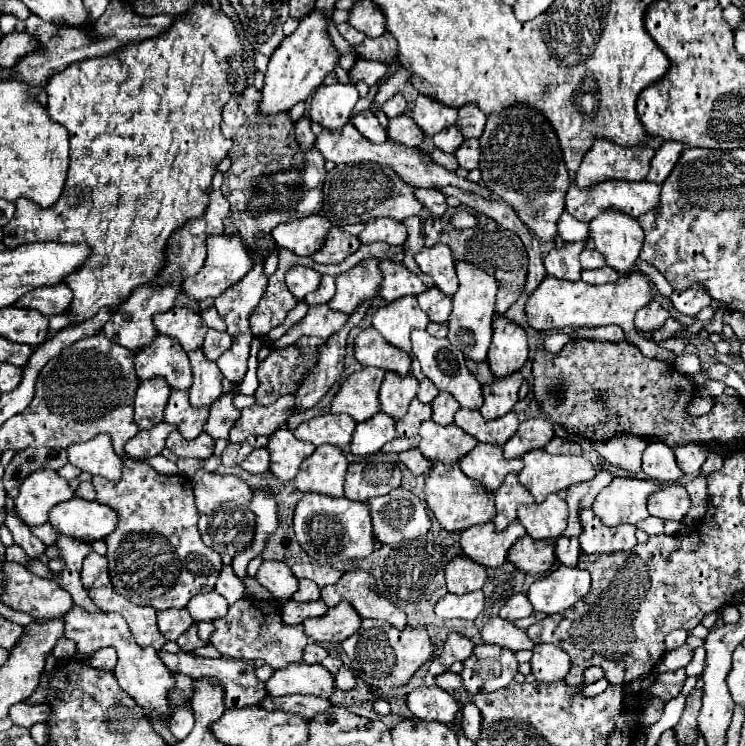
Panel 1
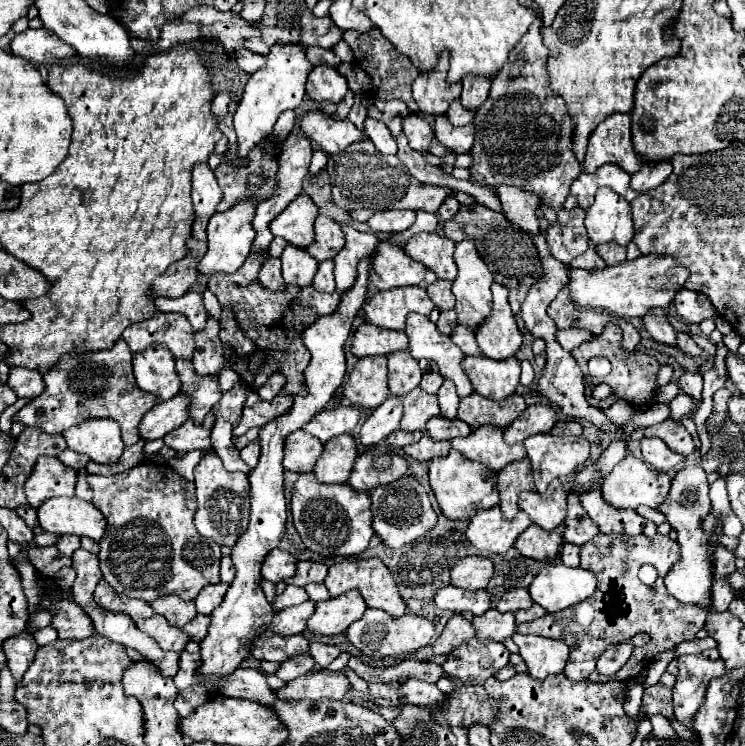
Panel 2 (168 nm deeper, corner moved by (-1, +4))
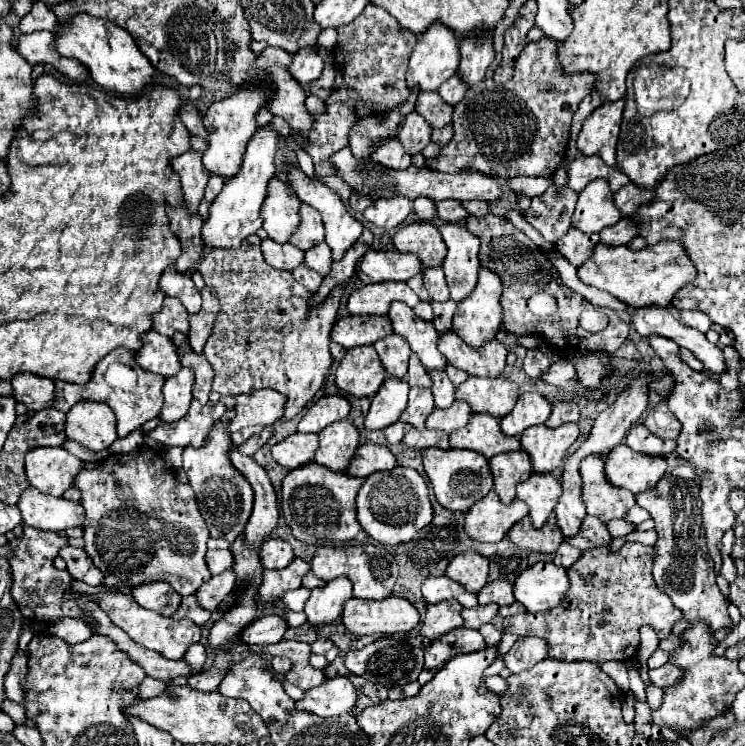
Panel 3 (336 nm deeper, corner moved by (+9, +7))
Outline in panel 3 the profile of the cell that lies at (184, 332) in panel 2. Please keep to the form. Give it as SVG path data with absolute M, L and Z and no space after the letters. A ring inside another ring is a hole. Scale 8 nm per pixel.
M166 297L162 309L152 315L152 329L166 337L172 337L176 331L186 335L188 333L188 313L184 305L174 297Z

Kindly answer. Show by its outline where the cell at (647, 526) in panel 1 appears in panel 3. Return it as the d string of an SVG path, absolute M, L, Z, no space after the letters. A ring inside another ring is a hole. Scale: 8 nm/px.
M634 505L632 509L630 509L630 513L626 513L626 517L624 517L628 523L634 523L634 525L638 525L638 523L642 523L642 521L646 521L646 519L650 519L650 513L646 511L646 509L642 509L640 505Z

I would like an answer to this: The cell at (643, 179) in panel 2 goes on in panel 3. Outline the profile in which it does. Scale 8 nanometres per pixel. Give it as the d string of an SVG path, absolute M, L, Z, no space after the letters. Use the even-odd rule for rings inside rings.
M630 181L628 185L620 187L618 193L614 193L614 203L618 205L618 209L622 209L622 215L630 215L638 205L648 203L652 197L654 189L642 189Z

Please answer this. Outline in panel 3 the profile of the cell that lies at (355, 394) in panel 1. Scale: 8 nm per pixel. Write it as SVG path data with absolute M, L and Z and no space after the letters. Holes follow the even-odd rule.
M370 345L350 349L336 369L336 387L352 397L372 397L384 379L386 371Z

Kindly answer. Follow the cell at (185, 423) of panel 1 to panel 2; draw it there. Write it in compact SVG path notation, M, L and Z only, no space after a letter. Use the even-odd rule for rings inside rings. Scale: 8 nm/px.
M178 360L176 362L180 380L182 380L182 392L192 396L192 408L190 418L200 424L200 420L206 418L206 414L214 408L214 404L220 400L222 390L218 386L218 376L196 376L190 360Z

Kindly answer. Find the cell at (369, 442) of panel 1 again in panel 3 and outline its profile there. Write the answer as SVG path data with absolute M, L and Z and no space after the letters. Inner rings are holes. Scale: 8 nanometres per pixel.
M394 377L386 379L382 387L378 389L378 393L372 397L370 411L364 419L364 429L376 431L376 429L386 429L388 425L396 423L400 413L406 407L408 391L410 391L410 385L406 381L398 381Z

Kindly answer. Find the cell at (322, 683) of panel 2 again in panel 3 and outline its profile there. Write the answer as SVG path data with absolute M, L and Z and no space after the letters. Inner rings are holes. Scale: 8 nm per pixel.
M348 677L326 679L322 685L312 687L300 701L294 701L298 711L308 711L318 717L334 717L356 707L354 685Z

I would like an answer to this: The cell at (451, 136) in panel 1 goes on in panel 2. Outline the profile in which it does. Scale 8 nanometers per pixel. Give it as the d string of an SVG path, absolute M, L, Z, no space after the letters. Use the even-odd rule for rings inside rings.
M454 100L454 102L452 102L452 108L448 108L448 118L450 118L450 122L452 122L454 126L466 126L466 124L472 122L474 112L472 112L472 110L466 110L466 108L460 104L460 100Z

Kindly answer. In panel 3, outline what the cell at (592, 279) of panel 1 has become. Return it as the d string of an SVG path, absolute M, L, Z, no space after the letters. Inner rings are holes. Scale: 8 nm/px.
M570 229L570 233L566 237L562 237L562 241L558 241L556 249L574 265L580 267L586 263L586 259L590 259L594 247L598 245L600 237L594 235L586 235L586 233L578 233L578 229Z

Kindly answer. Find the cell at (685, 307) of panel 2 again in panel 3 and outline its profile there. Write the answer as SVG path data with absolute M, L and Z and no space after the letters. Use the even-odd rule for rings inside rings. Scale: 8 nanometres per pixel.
M678 309L678 317L684 325L692 327L692 329L698 329L702 333L706 333L712 325L710 317L706 317L702 311L690 311L690 309Z

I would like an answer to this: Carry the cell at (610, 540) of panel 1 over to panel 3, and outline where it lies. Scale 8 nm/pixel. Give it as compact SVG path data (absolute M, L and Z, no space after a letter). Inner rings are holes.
M586 457L582 461L580 467L582 501L586 505L588 515L598 517L602 523L608 523L610 519L616 517L622 519L636 503L636 499L630 491L622 491L622 489L614 489L612 485L606 485L602 469L604 469L604 459L600 457Z

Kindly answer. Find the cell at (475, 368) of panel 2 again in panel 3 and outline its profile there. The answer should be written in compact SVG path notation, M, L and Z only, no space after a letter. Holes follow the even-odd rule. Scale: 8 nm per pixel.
M450 331L440 337L438 349L450 365L454 365L456 369L462 369L474 377L496 379L504 373L504 367L506 367L508 351L496 339L490 341L490 345L486 345L486 349L482 349L482 353L474 353L474 349L468 349L468 345L464 341L460 341L460 337L454 337L454 333Z

